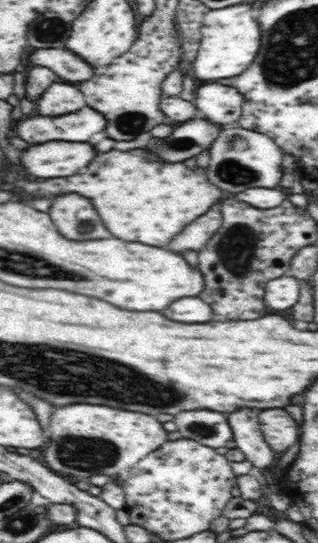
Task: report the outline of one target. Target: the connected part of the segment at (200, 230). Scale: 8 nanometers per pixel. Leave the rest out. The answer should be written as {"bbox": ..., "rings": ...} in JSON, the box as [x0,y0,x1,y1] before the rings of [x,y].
{"bbox":[166,211,222,254],"rings":[[[208,211],[206,215],[202,215],[202,219],[196,219],[194,223],[190,223],[180,235],[175,235],[166,248],[177,254],[186,253],[186,251],[198,253],[206,247],[206,243],[212,239],[220,225],[222,225],[220,213]]]}

